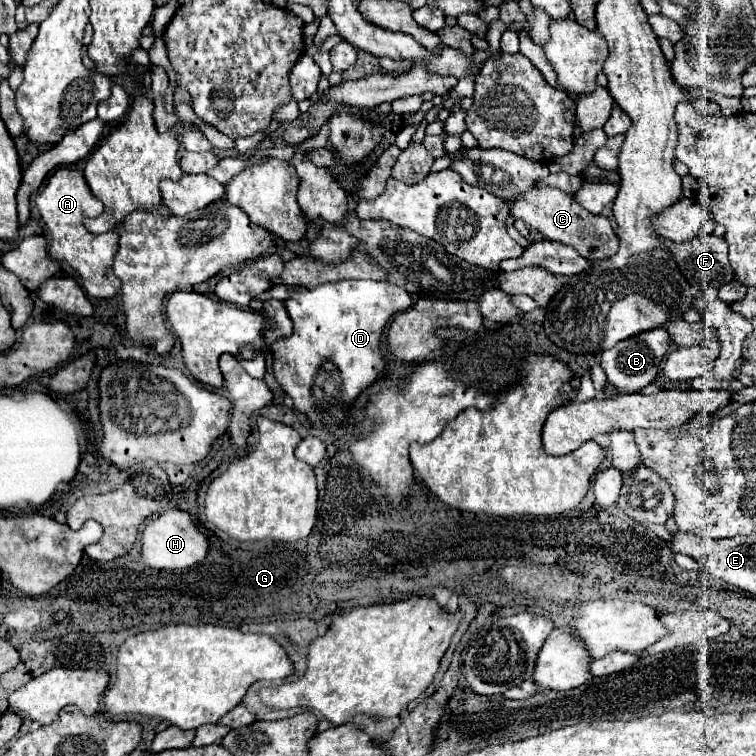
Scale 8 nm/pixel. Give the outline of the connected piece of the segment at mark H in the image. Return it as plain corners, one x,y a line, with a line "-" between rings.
169,510
169,512
161,514
159,518
151,520
145,526
141,540
143,540
143,544
141,544
143,562
157,570
183,570
183,568
195,566
209,552
207,536
195,526
191,514
183,512
183,510

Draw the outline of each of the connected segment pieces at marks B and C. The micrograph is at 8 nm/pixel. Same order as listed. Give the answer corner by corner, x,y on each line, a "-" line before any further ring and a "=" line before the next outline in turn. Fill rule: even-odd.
659,328
659,330
649,330
645,334
637,334
635,338
627,338
615,344
613,348
605,350
601,358
601,368
607,376
603,386
605,398
613,398
619,394
635,394
635,392
641,392
645,386
649,386
655,380
659,366
669,348
671,348
671,338
663,328
-
609,386
613,386
615,390
611,392
=
547,184
535,186
527,194
523,194
521,200
515,200
511,204
511,216
523,220
531,230
537,230
547,240
555,240
555,242
573,246
585,260
591,260
591,262
611,258
611,256
615,256
615,252
619,248
619,240
617,240
611,220
607,216
591,214
589,210
579,206
579,202
573,196
565,194
559,188
551,188

